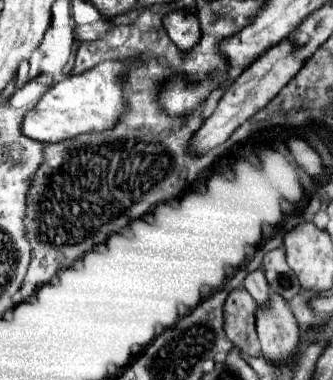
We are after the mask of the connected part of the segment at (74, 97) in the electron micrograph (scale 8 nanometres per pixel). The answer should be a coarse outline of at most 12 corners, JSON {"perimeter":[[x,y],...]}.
{"perimeter":[[128,63],[52,85],[24,115],[42,143],[108,129],[126,107]]}

